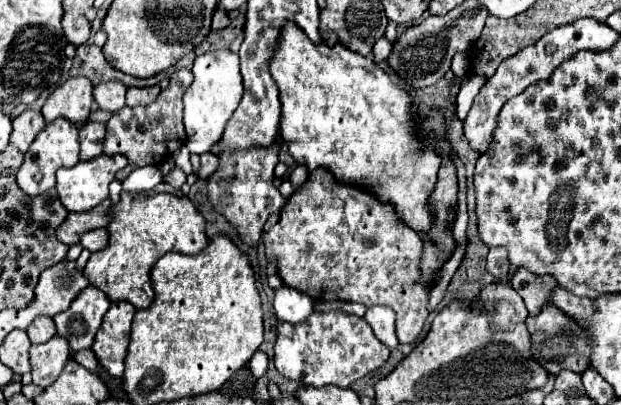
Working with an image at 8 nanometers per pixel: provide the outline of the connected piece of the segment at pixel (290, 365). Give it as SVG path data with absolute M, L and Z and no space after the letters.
M313 312L309 320L295 326L279 322L273 364L285 378L299 380L307 386L321 388L333 384L349 388L357 378L381 368L387 358L389 348L375 338L371 326L363 318L347 316L343 312Z

